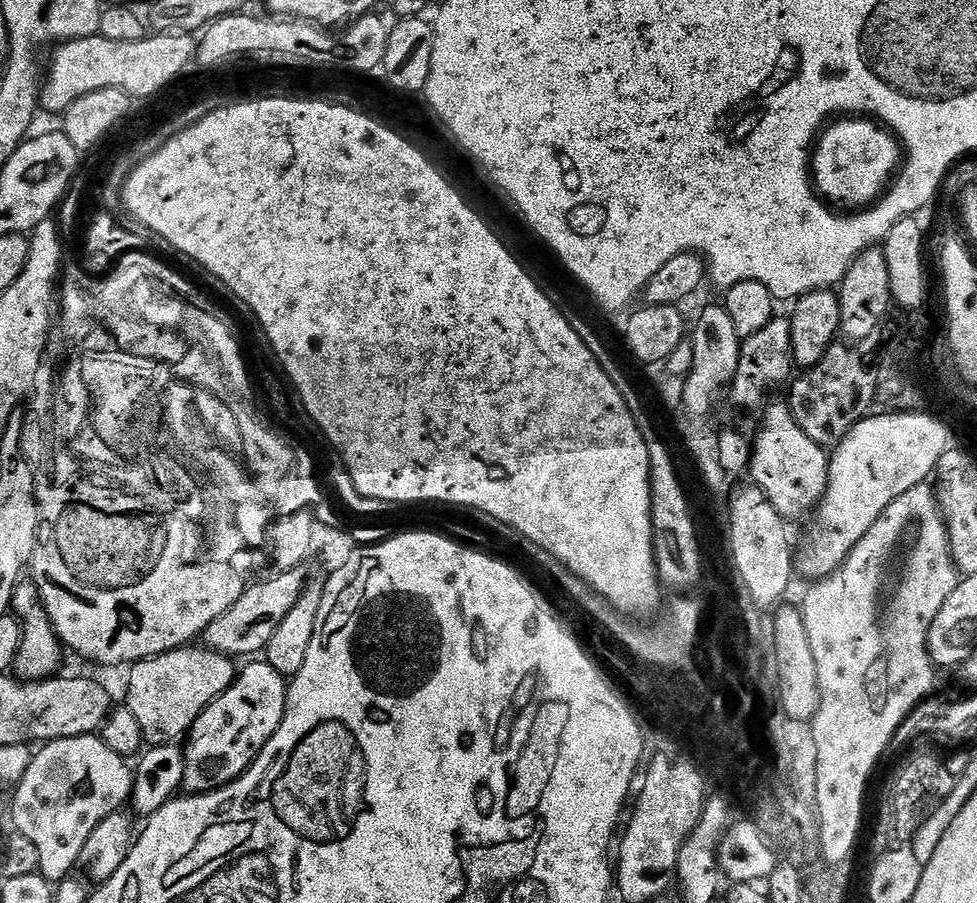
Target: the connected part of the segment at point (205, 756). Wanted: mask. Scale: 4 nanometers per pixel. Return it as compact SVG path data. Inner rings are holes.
M267 662L252 664L237 675L232 686L192 724L192 730L183 745L183 791L188 794L217 792L248 771L256 755L280 729L284 707L288 701L288 684Z

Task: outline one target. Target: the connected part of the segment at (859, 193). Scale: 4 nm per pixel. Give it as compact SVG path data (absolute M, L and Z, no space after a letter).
M840 118L829 123L815 141L810 172L819 195L829 205L863 210L888 191L901 164L902 145L887 128L871 118Z

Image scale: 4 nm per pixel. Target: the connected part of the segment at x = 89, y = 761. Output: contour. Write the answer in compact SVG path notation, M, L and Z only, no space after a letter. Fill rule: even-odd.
M96 734L50 740L41 748L44 749L33 755L26 774L15 785L12 820L16 823L15 831L30 838L30 842L34 842L34 847L38 850L39 875L49 882L59 882L69 879L73 875L72 867L80 864L82 846L86 846L86 838L94 834L94 826L98 826L102 818L121 811L129 803L134 772L129 761L114 754L114 750L110 750L110 746L106 746Z

